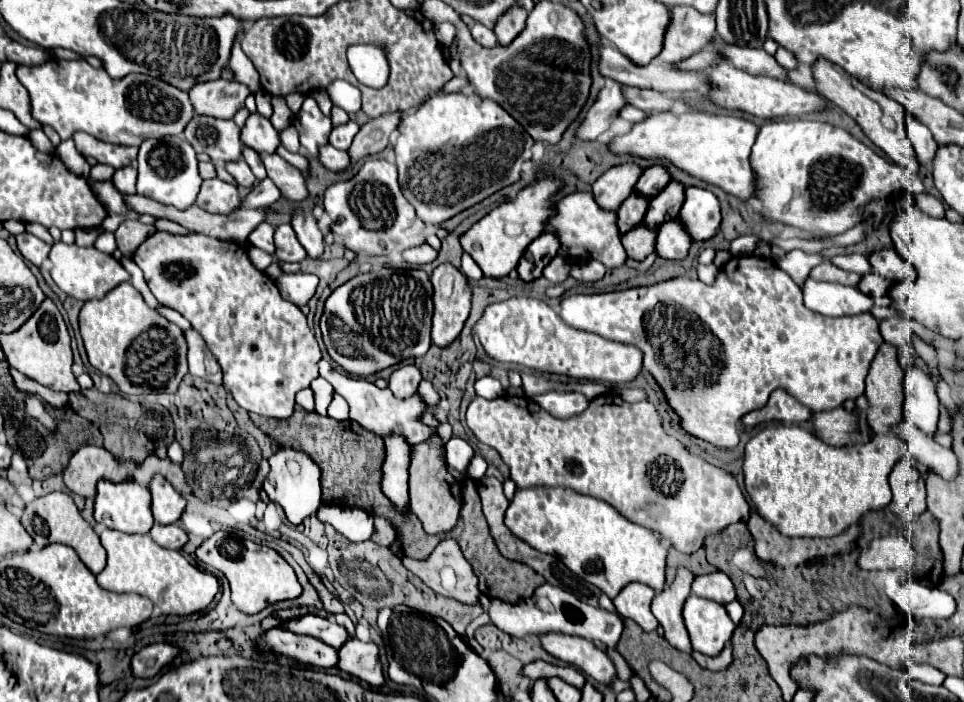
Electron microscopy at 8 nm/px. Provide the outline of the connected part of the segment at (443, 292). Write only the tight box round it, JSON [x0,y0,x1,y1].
[430,262,472,346]

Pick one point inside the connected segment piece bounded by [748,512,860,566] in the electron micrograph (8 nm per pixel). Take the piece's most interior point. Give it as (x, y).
(771, 546)

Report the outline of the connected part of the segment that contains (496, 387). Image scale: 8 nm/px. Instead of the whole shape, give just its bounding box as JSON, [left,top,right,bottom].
[474,376,504,400]

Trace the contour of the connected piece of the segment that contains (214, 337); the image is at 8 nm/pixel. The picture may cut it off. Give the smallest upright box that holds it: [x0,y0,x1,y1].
[134,232,322,420]

